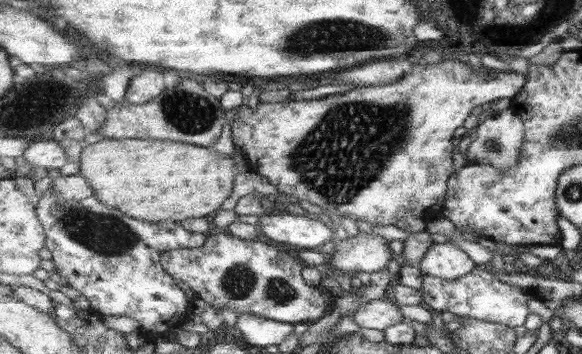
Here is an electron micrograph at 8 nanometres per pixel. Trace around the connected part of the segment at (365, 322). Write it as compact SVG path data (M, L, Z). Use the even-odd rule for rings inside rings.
M375 299L371 303L365 303L357 309L353 315L354 323L361 328L374 329L385 332L387 327L393 327L398 323L407 321L406 317L399 312L399 306L393 303L393 299Z

